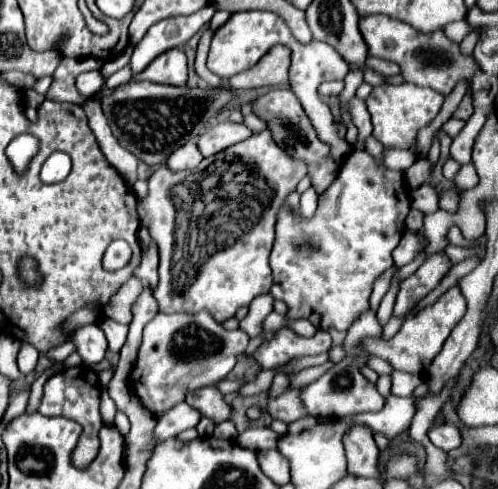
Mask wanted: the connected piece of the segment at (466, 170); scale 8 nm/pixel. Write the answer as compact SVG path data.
M474 162L464 164L460 168L460 172L454 178L454 184L460 190L470 190L470 188L474 188L478 184L478 174L476 174L476 168L474 168Z

